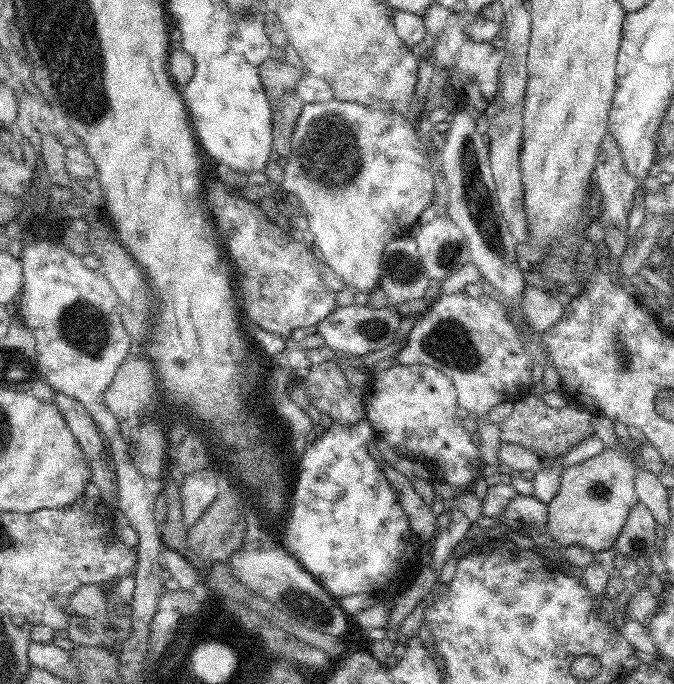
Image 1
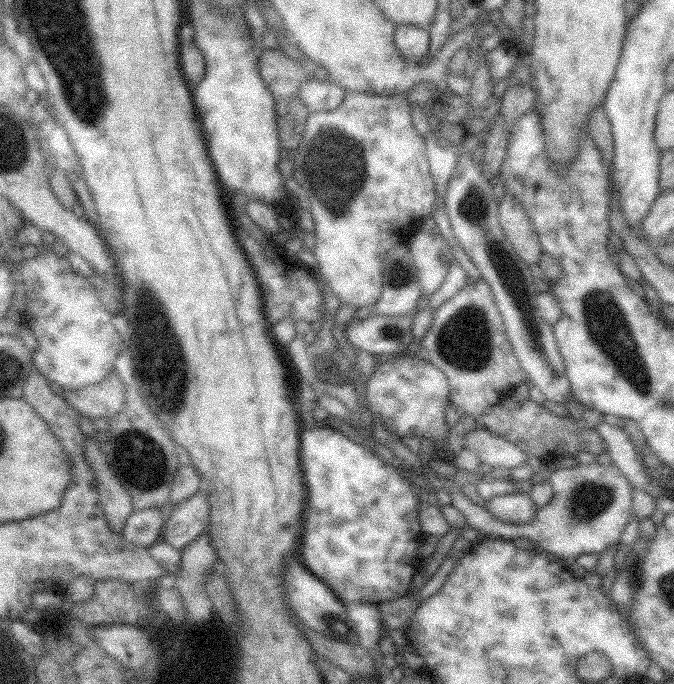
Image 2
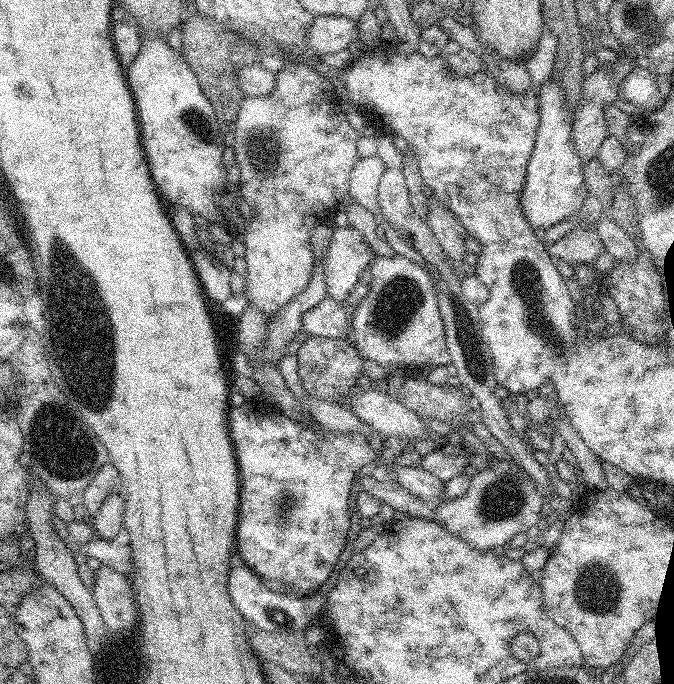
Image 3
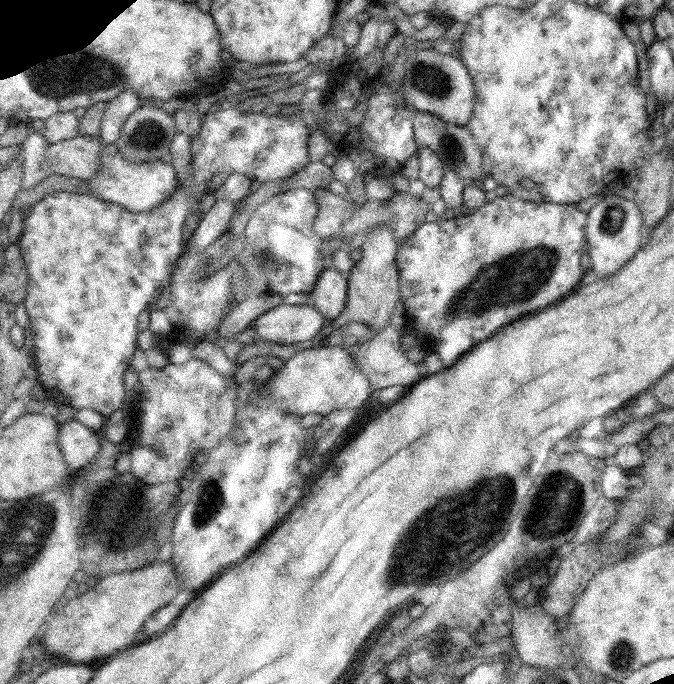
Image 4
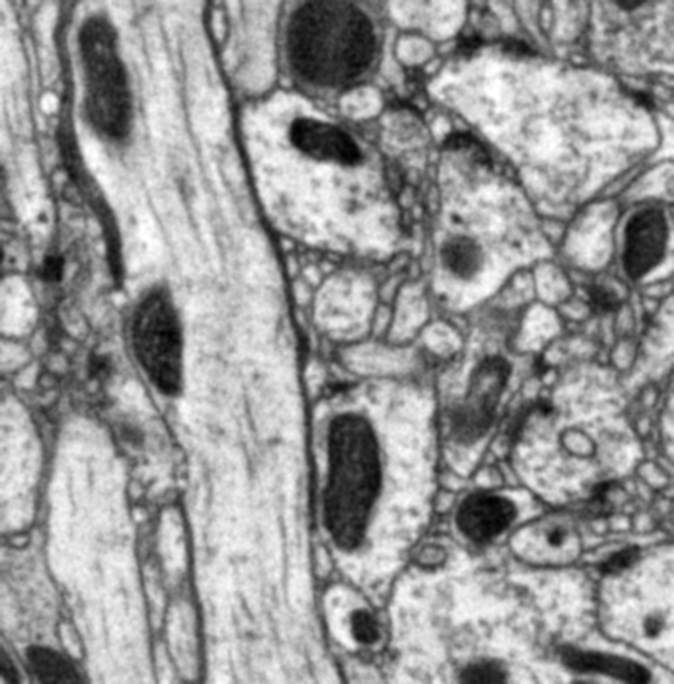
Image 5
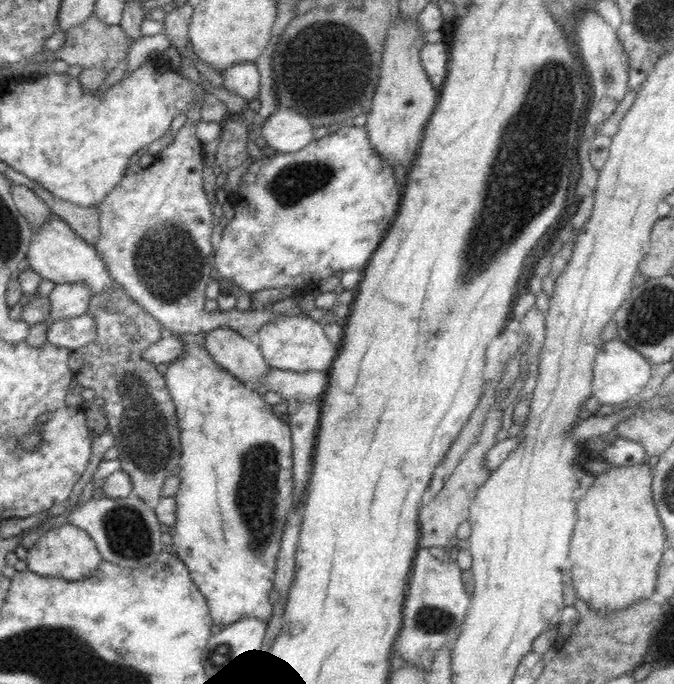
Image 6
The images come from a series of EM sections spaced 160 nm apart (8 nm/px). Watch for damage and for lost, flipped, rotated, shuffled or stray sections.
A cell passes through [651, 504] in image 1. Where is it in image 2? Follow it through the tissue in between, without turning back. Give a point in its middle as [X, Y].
[621, 452]

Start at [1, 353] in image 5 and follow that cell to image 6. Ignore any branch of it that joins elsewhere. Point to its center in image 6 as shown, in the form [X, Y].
[656, 430]

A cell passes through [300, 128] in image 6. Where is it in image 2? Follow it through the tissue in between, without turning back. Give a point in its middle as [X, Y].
[322, 95]

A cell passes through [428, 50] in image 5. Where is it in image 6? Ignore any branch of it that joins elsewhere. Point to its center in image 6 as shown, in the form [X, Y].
[243, 79]

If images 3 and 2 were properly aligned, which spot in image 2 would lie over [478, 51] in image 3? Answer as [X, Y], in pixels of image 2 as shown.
[551, 70]

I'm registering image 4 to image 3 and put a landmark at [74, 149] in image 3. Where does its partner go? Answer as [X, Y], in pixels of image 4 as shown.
[279, 618]

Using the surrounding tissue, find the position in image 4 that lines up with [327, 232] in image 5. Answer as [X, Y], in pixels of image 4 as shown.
[289, 426]

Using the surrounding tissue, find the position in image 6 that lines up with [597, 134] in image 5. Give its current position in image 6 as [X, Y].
[49, 132]

